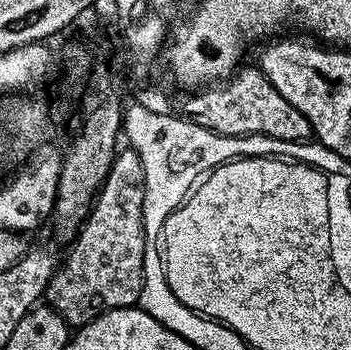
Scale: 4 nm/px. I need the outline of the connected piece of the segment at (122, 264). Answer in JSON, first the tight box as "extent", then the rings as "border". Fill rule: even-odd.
{"extent":[45,149,144,328],"border":[[[132,149],[119,150],[108,177],[98,188],[90,216],[73,240],[70,256],[50,278],[45,302],[71,328],[90,323],[106,311],[137,304],[144,277],[144,165]]]}

